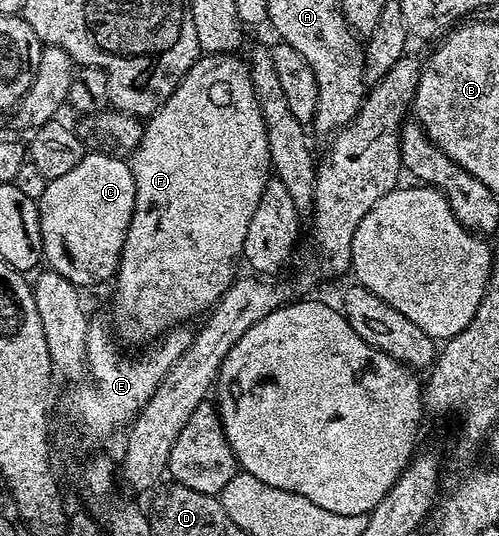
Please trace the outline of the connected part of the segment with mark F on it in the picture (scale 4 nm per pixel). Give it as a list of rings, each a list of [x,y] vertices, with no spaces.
[[[211,53],[198,56],[197,62],[183,75],[183,79],[175,87],[175,91],[144,122],[141,131],[141,142],[131,154],[131,168],[135,179],[135,211],[131,215],[131,223],[127,227],[127,237],[121,251],[121,261],[117,264],[117,275],[112,282],[113,288],[113,321],[112,328],[122,342],[129,345],[153,343],[170,329],[176,329],[182,323],[189,323],[192,317],[208,314],[221,297],[233,286],[239,276],[237,261],[243,257],[243,239],[247,239],[247,226],[251,224],[251,215],[255,215],[255,207],[259,207],[259,195],[263,195],[263,187],[271,179],[271,166],[267,143],[267,127],[264,126],[260,113],[259,99],[252,87],[248,64],[240,61],[240,56],[232,53]]]

